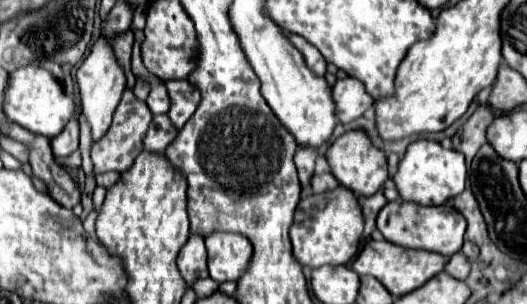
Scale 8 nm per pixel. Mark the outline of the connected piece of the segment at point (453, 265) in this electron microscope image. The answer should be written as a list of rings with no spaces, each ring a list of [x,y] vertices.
[[[463,253],[451,255],[449,261],[447,261],[447,265],[445,265],[445,271],[447,271],[451,277],[459,279],[459,281],[465,281],[465,279],[467,279],[469,269],[471,269],[471,263],[469,263],[469,259],[467,259]]]

